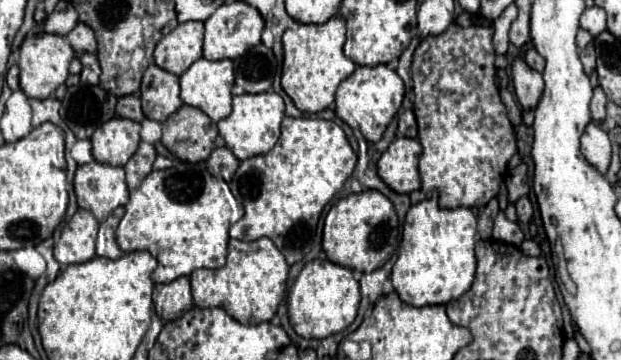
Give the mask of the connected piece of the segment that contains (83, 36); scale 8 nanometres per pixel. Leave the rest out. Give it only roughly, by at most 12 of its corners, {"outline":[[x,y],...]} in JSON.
{"outline":[[77,23],[67,35],[75,55],[95,53],[97,39],[89,25]]}

